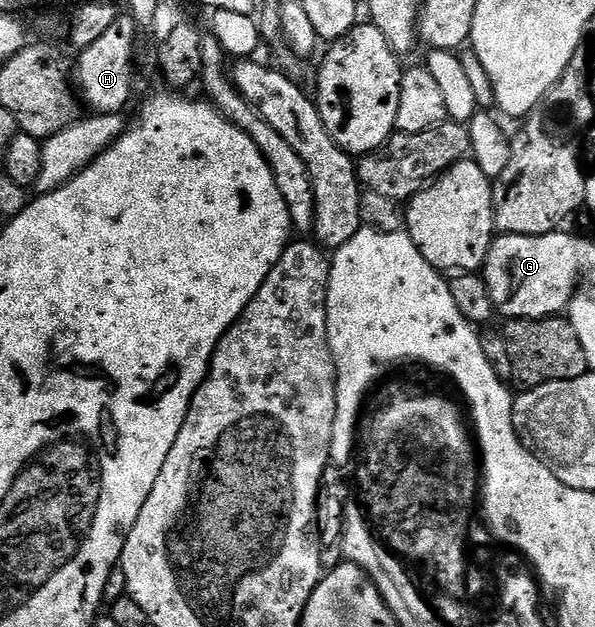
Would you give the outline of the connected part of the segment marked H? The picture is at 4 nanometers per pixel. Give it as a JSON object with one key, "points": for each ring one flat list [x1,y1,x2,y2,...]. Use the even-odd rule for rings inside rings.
{"points":[[120,16,95,44,80,51,77,58,75,86,82,103,90,106,93,114,119,114,126,108,133,94,133,53,137,50,139,23,132,16]]}

